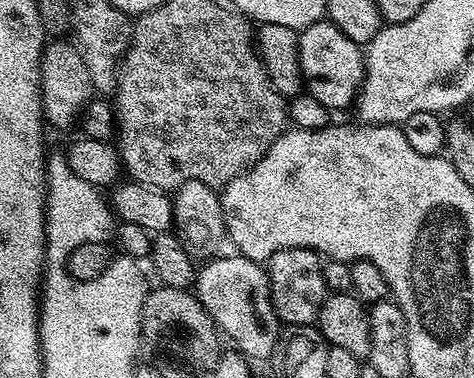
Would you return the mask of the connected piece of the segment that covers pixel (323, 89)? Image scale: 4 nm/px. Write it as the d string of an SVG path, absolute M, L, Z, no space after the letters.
M328 18L317 20L312 26L301 29L298 33L298 49L300 50L300 66L302 67L302 78L305 91L316 102L320 102L325 108L337 110L346 108L355 103L358 92L362 88L362 79L366 77L366 57L363 45L352 42L344 30L340 30Z

